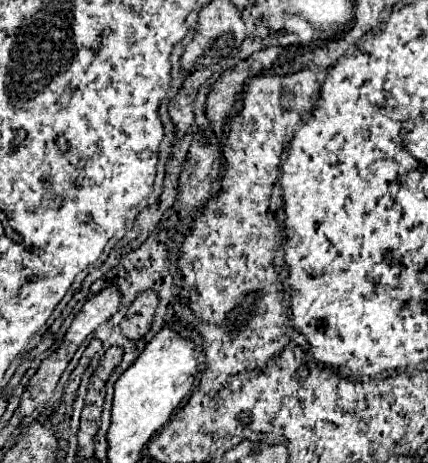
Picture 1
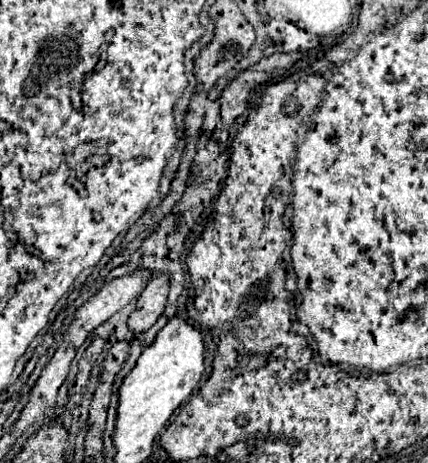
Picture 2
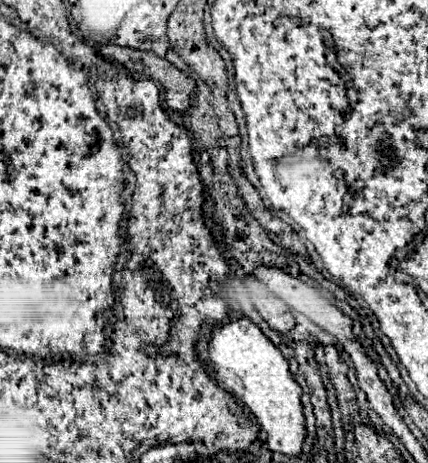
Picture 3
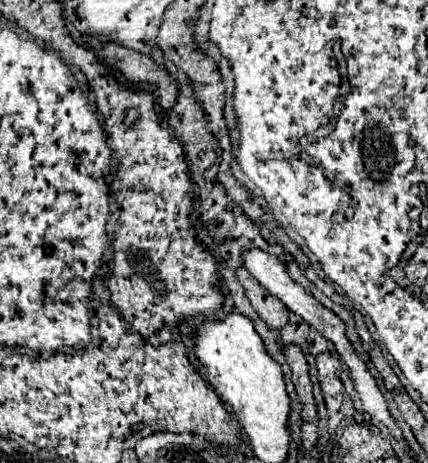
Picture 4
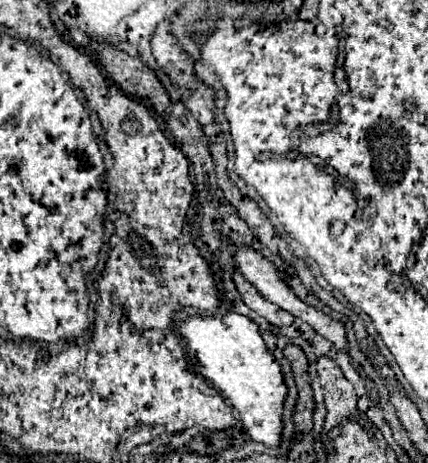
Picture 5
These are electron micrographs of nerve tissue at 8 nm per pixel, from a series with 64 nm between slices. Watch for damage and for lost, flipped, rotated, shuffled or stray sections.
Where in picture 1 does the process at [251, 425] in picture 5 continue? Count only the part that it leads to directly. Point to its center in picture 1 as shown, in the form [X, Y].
[158, 382]

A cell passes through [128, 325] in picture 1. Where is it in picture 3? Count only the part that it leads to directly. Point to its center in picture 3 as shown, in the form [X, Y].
[279, 318]

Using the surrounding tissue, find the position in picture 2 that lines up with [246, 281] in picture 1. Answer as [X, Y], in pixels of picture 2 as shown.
[244, 282]

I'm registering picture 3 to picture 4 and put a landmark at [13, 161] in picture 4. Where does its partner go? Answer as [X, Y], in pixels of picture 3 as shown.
[12, 167]

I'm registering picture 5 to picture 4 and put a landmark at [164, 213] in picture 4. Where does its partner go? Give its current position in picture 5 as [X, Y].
[172, 211]

